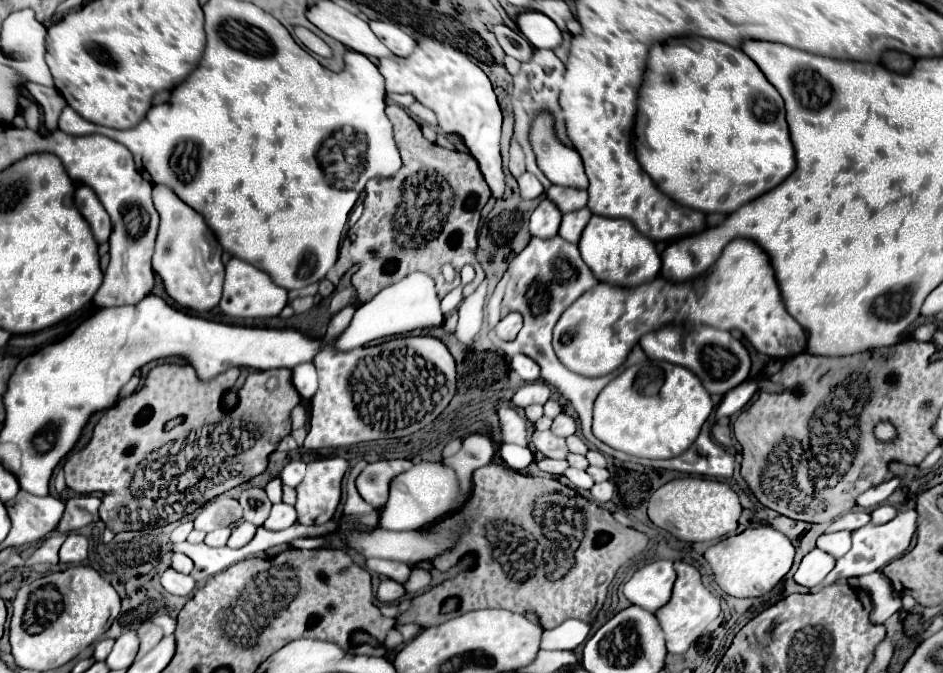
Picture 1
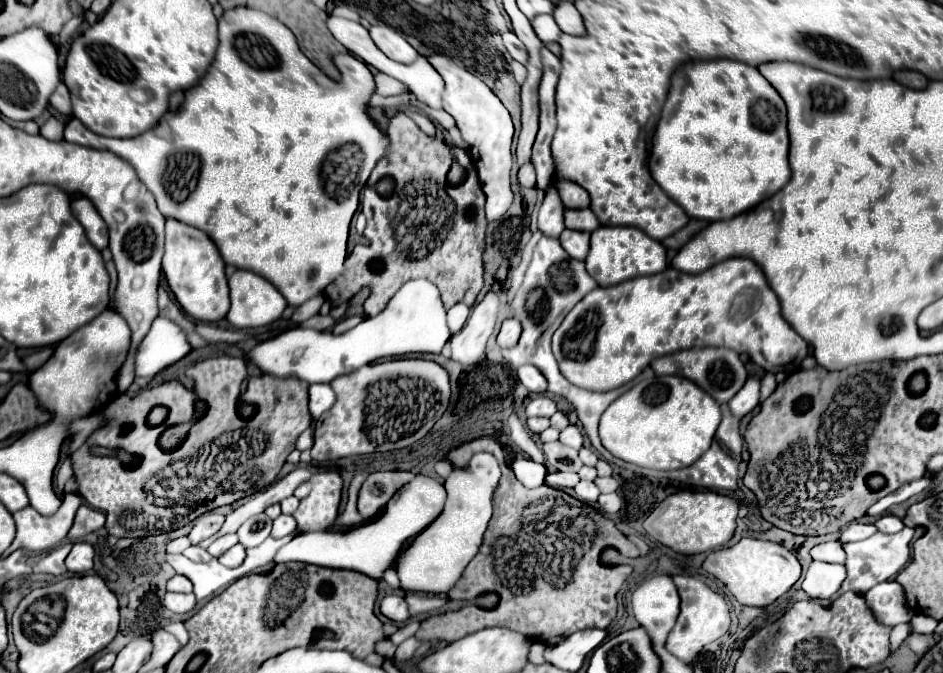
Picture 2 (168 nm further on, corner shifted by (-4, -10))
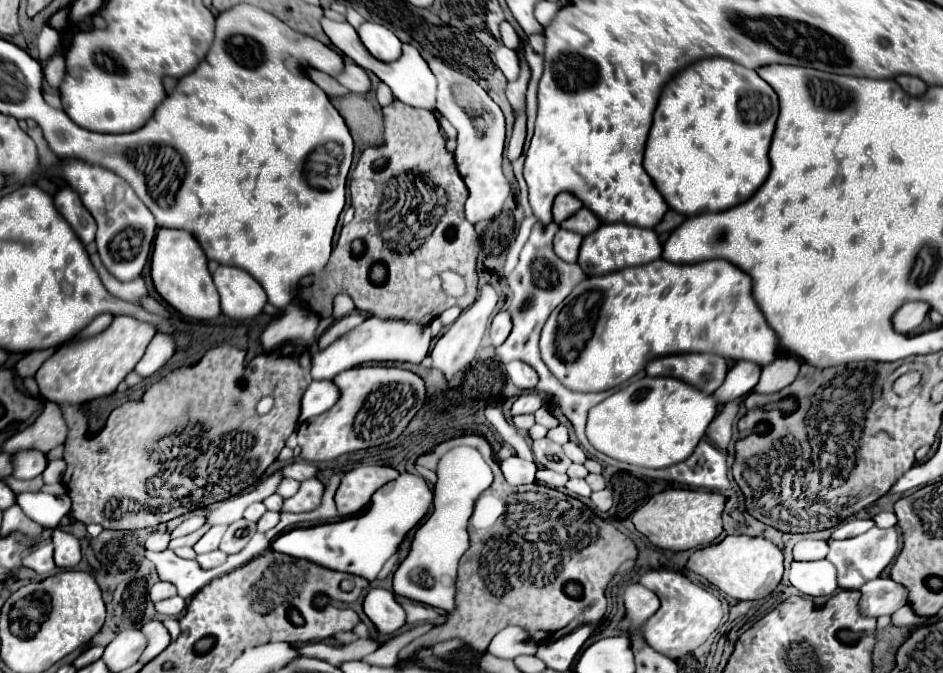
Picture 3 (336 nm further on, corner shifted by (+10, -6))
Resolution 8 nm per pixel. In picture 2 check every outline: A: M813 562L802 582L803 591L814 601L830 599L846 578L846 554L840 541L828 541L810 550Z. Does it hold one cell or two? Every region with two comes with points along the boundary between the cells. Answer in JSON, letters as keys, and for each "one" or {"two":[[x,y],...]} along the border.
{"A":{"two":[[813,560],[828,562],[843,564]]}}

